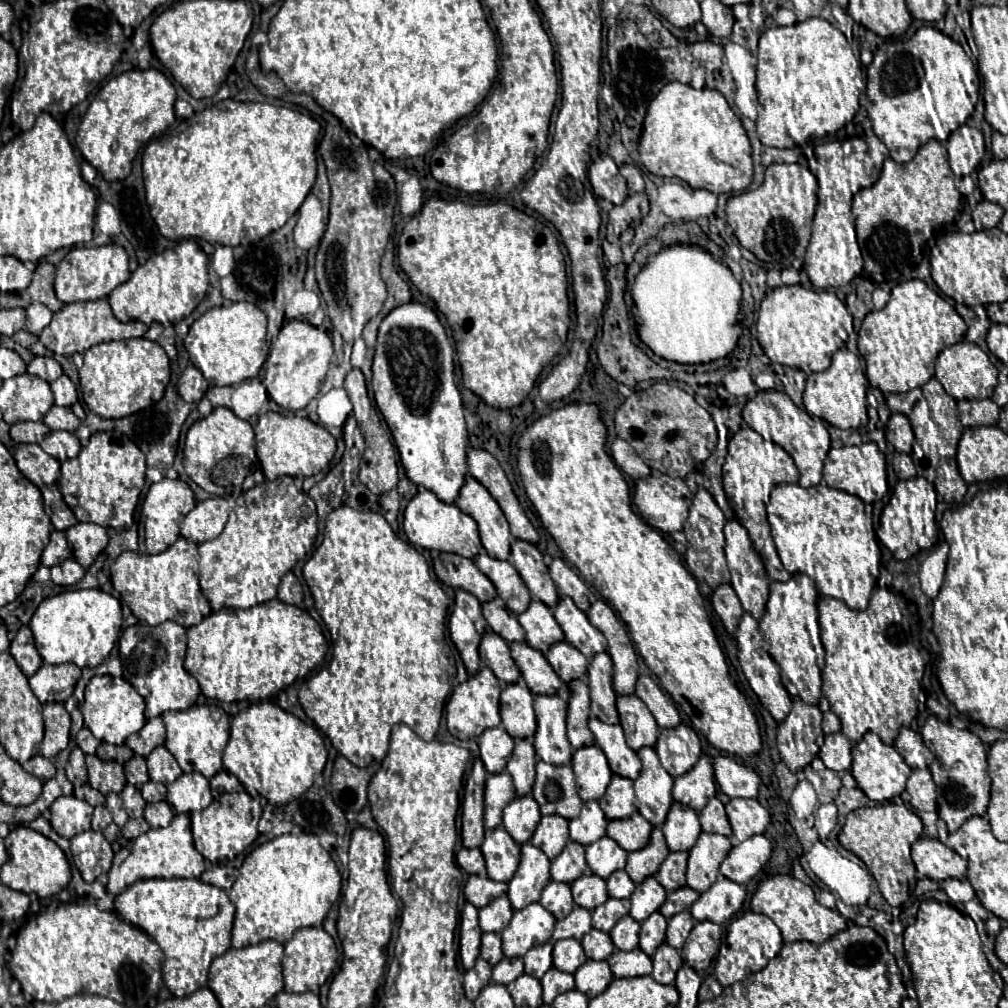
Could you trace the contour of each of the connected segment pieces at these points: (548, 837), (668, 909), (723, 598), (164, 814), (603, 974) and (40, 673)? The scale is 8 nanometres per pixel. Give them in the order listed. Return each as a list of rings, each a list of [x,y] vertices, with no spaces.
[[[543,816],[531,838],[531,844],[543,850],[549,860],[561,854],[567,842],[569,842],[569,822],[561,816]]]
[[[683,886],[681,890],[675,890],[675,892],[669,892],[667,894],[667,900],[665,904],[659,908],[659,912],[665,916],[665,918],[671,918],[687,908],[691,908],[691,904],[699,898],[699,892],[695,892],[693,888],[689,886]]]
[[[721,584],[715,592],[713,592],[713,608],[719,614],[719,618],[723,620],[725,628],[733,634],[737,628],[737,622],[743,614],[743,606],[733,590],[731,584]]]
[[[163,800],[163,802],[147,804],[143,818],[149,822],[151,828],[161,828],[161,826],[169,826],[171,820],[173,820],[173,816],[175,816],[173,808]]]
[[[587,960],[577,972],[575,972],[575,986],[579,992],[583,992],[587,998],[599,996],[609,982],[613,980],[613,974],[609,970],[607,962],[593,962]]]
[[[67,662],[67,664],[43,664],[31,678],[29,686],[33,694],[39,698],[41,704],[45,702],[65,702],[81,678],[81,668]]]

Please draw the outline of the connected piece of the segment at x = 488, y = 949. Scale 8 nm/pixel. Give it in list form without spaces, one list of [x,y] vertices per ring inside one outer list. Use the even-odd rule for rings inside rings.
[[[483,934],[481,936],[481,958],[495,966],[503,958],[501,936],[499,934]]]

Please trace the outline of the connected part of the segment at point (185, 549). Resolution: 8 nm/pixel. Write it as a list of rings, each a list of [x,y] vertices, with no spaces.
[[[179,536],[175,544],[155,556],[141,552],[123,552],[111,566],[111,582],[121,598],[127,600],[131,612],[149,626],[159,626],[165,620],[173,620],[189,628],[211,613],[197,578],[197,560],[197,544],[187,542],[183,536]]]

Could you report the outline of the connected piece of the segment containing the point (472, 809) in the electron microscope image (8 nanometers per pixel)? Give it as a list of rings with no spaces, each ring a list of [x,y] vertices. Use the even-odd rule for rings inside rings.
[[[475,760],[471,776],[465,784],[461,806],[461,838],[465,848],[479,848],[483,844],[483,794],[487,770],[481,760]]]

